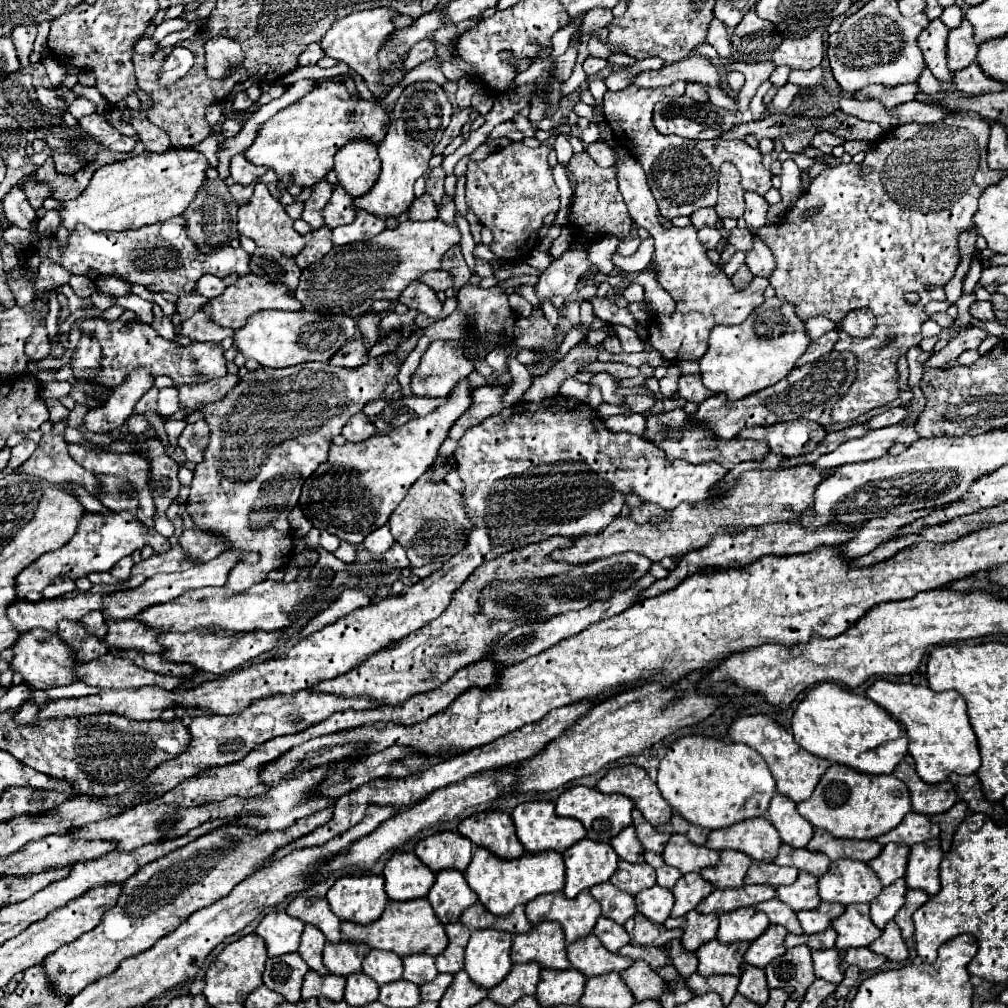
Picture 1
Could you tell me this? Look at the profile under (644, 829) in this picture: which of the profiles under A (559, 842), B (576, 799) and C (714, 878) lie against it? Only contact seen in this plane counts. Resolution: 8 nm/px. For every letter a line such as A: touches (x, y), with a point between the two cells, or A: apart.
A: apart
B: touches (630, 816)
C: apart

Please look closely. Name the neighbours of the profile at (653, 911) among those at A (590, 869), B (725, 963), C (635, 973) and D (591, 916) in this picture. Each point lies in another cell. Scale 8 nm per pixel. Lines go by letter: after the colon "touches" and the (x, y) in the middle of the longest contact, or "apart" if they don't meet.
A: apart
B: apart
C: apart
D: apart

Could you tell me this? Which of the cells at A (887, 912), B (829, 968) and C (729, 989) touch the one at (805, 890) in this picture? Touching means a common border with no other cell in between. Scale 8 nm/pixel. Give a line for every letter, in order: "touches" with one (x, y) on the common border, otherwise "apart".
A: apart
B: apart
C: apart

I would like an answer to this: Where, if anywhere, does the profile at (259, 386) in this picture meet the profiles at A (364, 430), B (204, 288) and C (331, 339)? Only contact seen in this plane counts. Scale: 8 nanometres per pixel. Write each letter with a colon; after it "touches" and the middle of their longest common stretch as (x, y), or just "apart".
A: touches (348, 419)
B: apart
C: touches (294, 365)

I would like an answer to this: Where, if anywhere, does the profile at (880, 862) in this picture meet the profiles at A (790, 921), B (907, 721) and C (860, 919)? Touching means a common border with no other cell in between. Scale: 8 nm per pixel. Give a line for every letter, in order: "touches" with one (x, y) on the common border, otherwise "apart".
A: apart
B: apart
C: apart

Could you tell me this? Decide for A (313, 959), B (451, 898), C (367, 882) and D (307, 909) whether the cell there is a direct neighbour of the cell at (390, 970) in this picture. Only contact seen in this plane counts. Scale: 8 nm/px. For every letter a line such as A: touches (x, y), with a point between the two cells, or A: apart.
A: apart
B: apart
C: apart
D: apart

